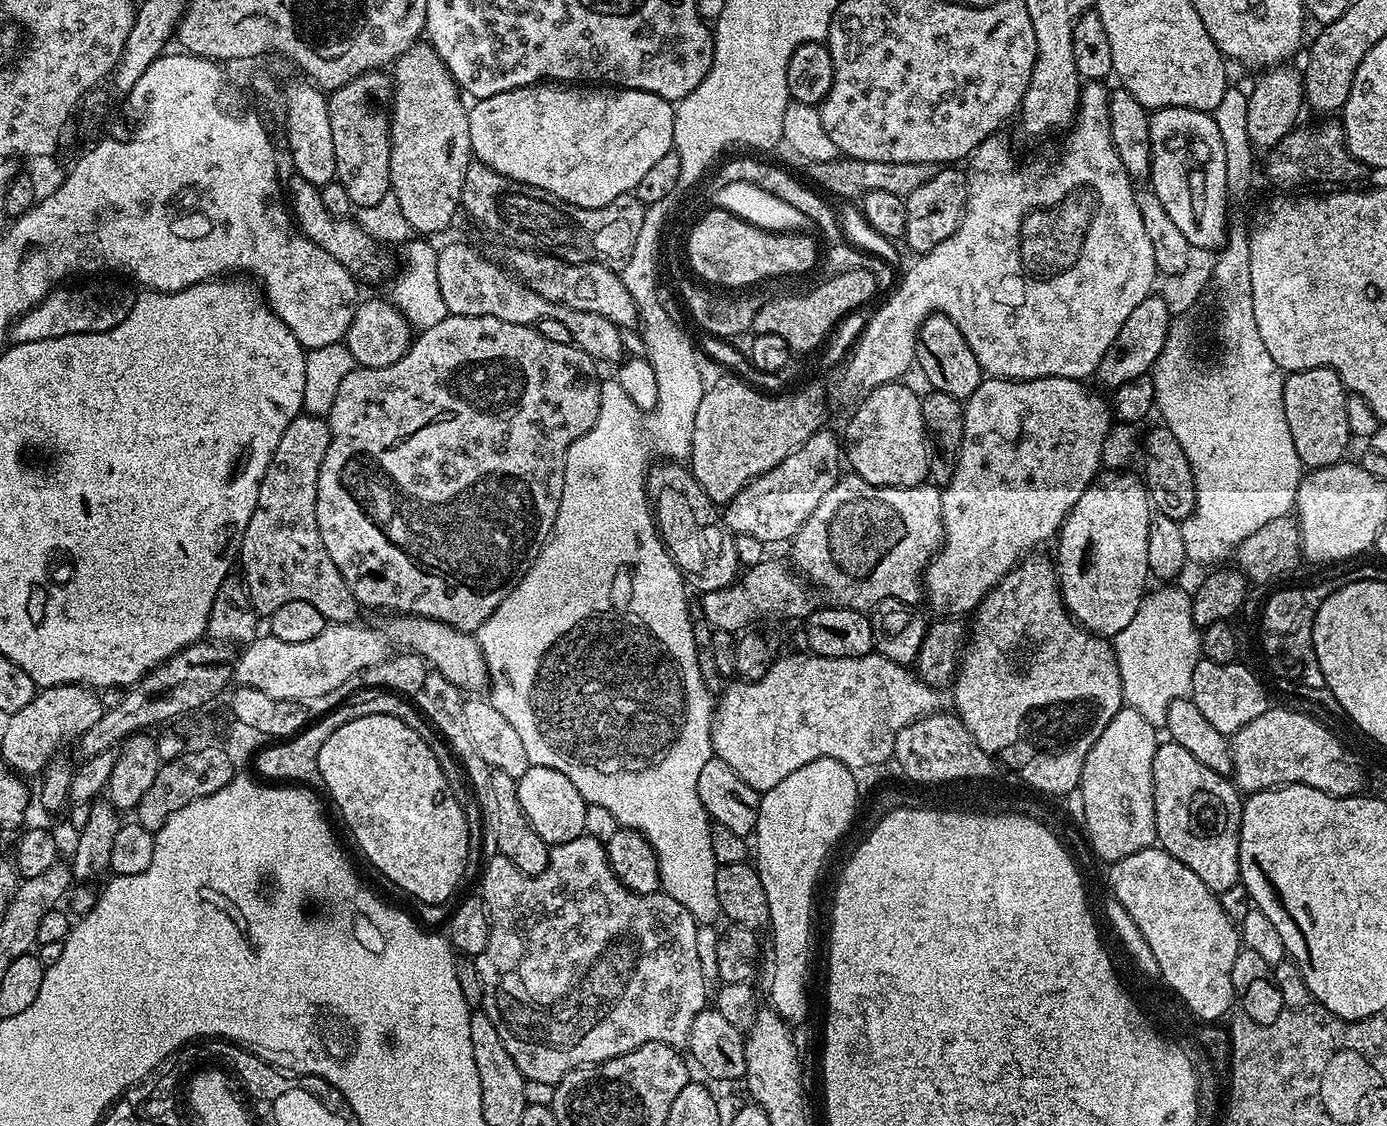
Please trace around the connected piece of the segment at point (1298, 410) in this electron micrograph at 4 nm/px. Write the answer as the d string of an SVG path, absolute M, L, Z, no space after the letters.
M1311 368L1285 375L1282 406L1286 406L1286 423L1290 425L1290 438L1294 438L1294 450L1298 450L1305 469L1325 468L1345 459L1348 440L1353 439L1350 422L1346 422L1347 397L1340 375L1333 368Z

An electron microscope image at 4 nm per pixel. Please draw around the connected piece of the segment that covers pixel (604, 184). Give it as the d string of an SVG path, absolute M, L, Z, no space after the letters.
M541 82L529 84L526 88L515 88L502 94L494 94L485 100L477 100L468 108L468 121L470 122L470 142L472 143L473 157L479 163L490 166L498 174L523 184L534 186L538 190L546 190L558 198L583 208L597 208L614 202L614 198L635 193L638 182L649 172L651 167L664 158L668 152L673 151L674 145L674 118L676 110L671 100L663 100L658 94L643 92L637 88L622 88L619 86L569 86L564 82Z

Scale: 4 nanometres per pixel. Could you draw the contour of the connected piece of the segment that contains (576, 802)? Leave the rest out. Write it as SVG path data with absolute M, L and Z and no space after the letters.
M533 764L517 780L516 789L518 802L522 802L526 818L530 818L534 830L542 834L542 838L550 846L585 835L588 805L584 803L582 794L578 794L578 786L574 786L574 782L570 782L570 778L562 774L562 770L550 770L550 766Z

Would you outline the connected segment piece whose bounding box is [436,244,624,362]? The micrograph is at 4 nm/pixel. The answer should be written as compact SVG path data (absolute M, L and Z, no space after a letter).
M448 244L443 249L437 251L438 258L438 290L442 290L442 302L446 302L449 313L453 316L489 316L490 318L502 318L502 322L514 322L515 324L526 324L536 326L542 319L553 319L562 322L570 330L572 343L582 349L586 354L590 354L597 361L623 359L622 342L623 333L617 328L614 322L602 318L602 314L590 314L586 310L574 310L567 308L565 304L555 304L542 294L536 294L534 290L527 288L517 276L513 276L507 267L495 264L492 260L487 260L480 252L475 252L468 244Z

